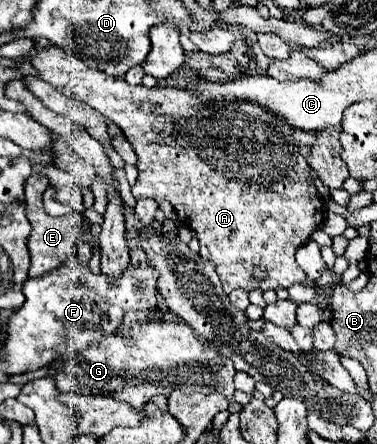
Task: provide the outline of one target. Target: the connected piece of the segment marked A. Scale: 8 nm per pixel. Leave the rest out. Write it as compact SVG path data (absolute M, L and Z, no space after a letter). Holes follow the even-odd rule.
M48 45L44 49L38 49L38 47L32 47L32 51L28 53L28 63L36 69L36 77L40 77L42 81L54 85L56 89L60 89L64 95L72 97L72 99L80 99L82 103L90 105L92 109L96 109L98 113L102 113L108 121L116 123L122 133L126 135L126 139L130 141L130 145L134 147L136 155L138 155L138 179L136 179L136 185L132 187L132 195L136 199L140 197L152 197L152 199L168 199L176 211L176 215L180 217L180 223L186 225L188 229L192 229L200 241L200 257L202 259L208 259L216 265L216 271L222 279L222 287L226 293L232 293L234 289L244 289L244 291L252 291L252 289L288 289L292 283L302 283L306 279L306 273L298 267L296 259L294 259L294 253L300 245L304 245L306 241L310 241L310 235L324 223L324 213L326 213L326 207L324 207L324 201L322 197L316 193L316 187L314 187L314 179L316 179L316 173L310 169L308 161L306 161L306 155L310 153L310 145L314 143L314 133L312 131L294 131L292 127L288 127L284 121L280 121L274 113L270 111L260 111L258 105L252 105L252 103L218 103L214 107L204 107L200 105L200 97L196 97L194 93L190 91L184 91L184 89L174 89L174 87L152 87L152 89L146 89L144 85L128 85L122 77L116 79L116 77L108 77L104 75L104 71L100 69L90 69L82 59L78 57L72 57L70 53L66 53L64 49L60 47L54 47L54 45ZM252 265L262 265L268 269L268 279L266 281L256 281L252 279Z

